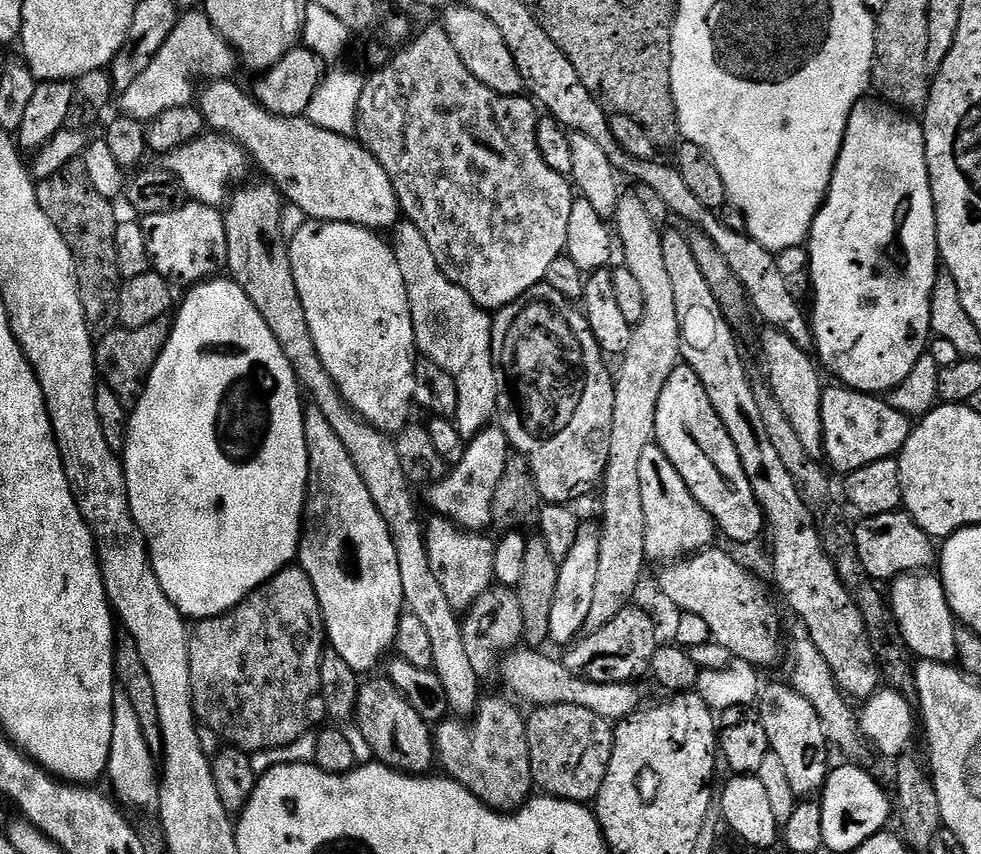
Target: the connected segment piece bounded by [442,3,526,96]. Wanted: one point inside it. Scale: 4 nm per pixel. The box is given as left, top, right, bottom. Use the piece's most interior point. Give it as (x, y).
(479, 43)

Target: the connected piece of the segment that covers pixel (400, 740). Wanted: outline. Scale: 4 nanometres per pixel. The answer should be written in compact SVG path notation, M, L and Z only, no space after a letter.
M368 678L361 683L360 693L356 702L354 724L355 727L362 730L362 738L366 738L366 742L370 742L373 757L379 763L385 764L388 768L393 768L396 772L405 774L431 773L434 768L433 729L422 718L422 714L418 714L418 710L414 710L414 706L410 706L410 702L406 702L406 698L389 680L386 678L372 679L376 678Z

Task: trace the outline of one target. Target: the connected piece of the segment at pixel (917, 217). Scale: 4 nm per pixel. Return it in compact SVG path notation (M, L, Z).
M875 99L859 100L850 110L846 134L836 159L836 169L832 175L832 181L828 187L828 197L825 198L824 205L820 207L814 218L812 233L808 235L806 247L810 258L810 266L808 267L810 296L811 299L816 299L816 305L810 308L810 323L812 325L814 352L819 363L825 369L828 367L840 379L837 381L843 387L853 388L855 392L887 394L900 385L906 378L906 374L910 374L910 370L914 370L918 358L925 355L930 343L932 336L930 298L936 281L940 251L936 241L934 198L930 194L930 178L926 166L926 142L924 141L924 129L921 121L919 119L911 120L913 118L911 115L905 114L900 108L893 107L883 99Z

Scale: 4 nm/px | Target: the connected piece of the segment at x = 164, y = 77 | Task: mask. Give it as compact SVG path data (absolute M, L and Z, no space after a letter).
M200 10L185 11L181 15L180 21L174 26L170 38L166 38L162 50L158 50L158 54L154 54L154 62L150 62L150 66L146 66L146 70L142 70L142 74L138 74L138 78L134 78L130 90L119 93L119 111L132 120L141 122L153 120L158 118L158 114L162 114L162 110L174 110L174 106L186 106L193 103L194 92L192 96L191 80L196 80L199 76L205 76L203 79L208 82L223 80L231 77L235 68L238 68L236 50L221 36L220 31L212 25L210 18Z

